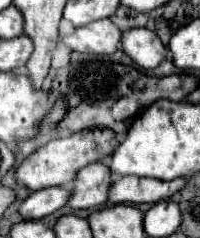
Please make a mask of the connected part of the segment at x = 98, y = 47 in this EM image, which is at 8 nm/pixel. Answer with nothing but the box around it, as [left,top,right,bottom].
[61,19,121,55]

